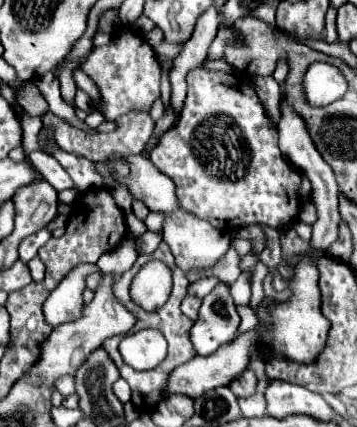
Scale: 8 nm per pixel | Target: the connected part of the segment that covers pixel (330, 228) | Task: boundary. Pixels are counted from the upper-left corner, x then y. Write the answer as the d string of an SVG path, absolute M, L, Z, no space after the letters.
M281 99L281 119L279 119L279 149L281 153L305 175L311 179L313 183L313 203L317 207L317 223L313 225L313 239L311 239L311 247L315 251L327 251L329 245L337 239L337 225L339 225L339 211L337 211L337 193L339 193L339 187L337 187L337 181L335 181L335 175L331 171L331 167L323 161L323 157L319 155L319 151L315 149L313 141L311 141L311 135L301 119L301 115L297 115L293 111L291 105L287 105L285 99Z

